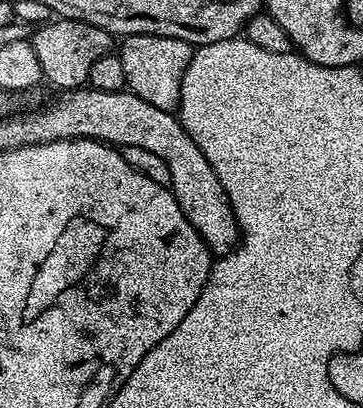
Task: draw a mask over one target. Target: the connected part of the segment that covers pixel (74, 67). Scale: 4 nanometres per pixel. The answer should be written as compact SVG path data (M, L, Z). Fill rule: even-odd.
M56 17L54 20L38 27L30 39L33 48L37 52L37 60L41 60L41 72L44 79L55 86L60 86L60 91L70 92L76 88L82 87L87 82L89 68L101 60L101 56L112 53L113 42L112 35L101 32L101 28L94 27L90 24L78 22L77 20L67 20Z

